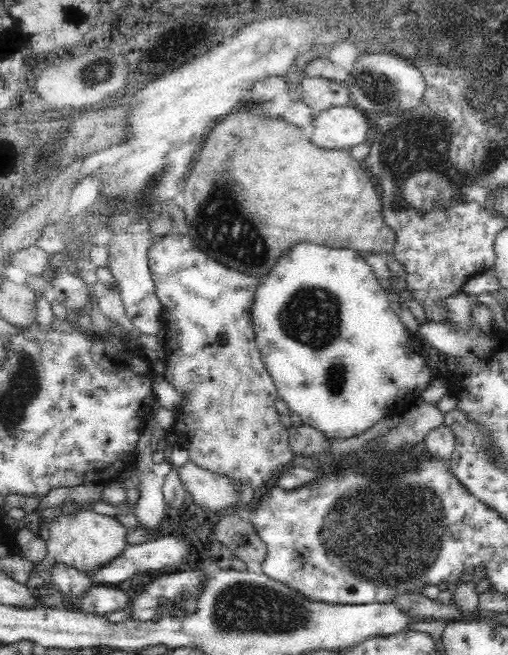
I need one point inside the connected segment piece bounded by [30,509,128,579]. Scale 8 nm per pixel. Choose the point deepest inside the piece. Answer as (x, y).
(87, 540)

